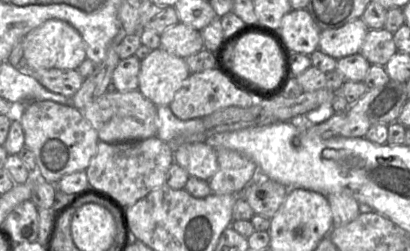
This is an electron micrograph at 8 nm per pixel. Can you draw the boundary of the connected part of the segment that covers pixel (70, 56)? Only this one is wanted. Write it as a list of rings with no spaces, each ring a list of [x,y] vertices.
[[[59,19],[47,20],[31,30],[22,39],[22,47],[23,70],[77,69],[86,59],[85,45],[79,31],[70,23]]]

